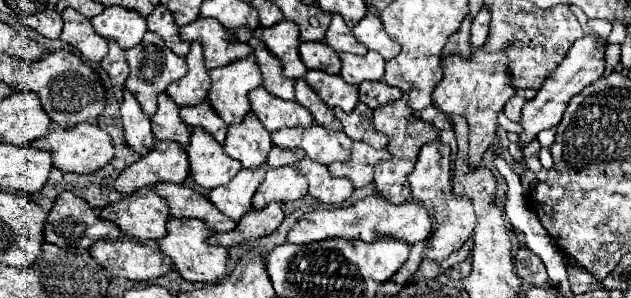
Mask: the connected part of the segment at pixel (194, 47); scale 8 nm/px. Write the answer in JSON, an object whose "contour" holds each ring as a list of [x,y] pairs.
{"contour":[[[191,44],[191,52],[185,56],[187,66],[189,66],[187,76],[175,80],[167,88],[167,94],[179,106],[199,104],[207,98],[207,92],[211,88],[211,78],[209,78],[209,70],[205,68],[205,60],[203,60],[201,52],[203,52],[201,44]]]}

